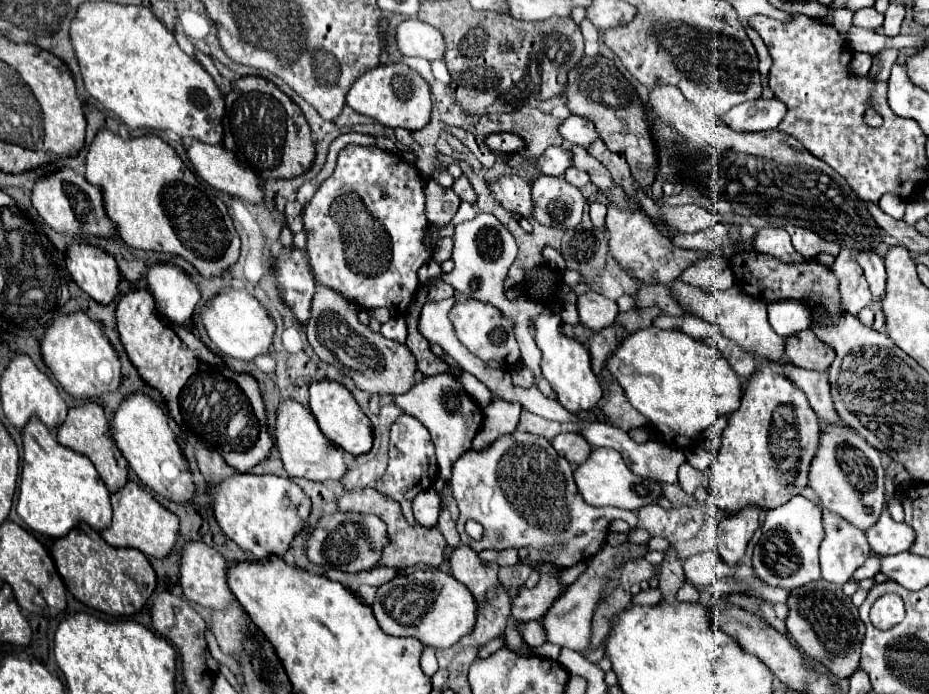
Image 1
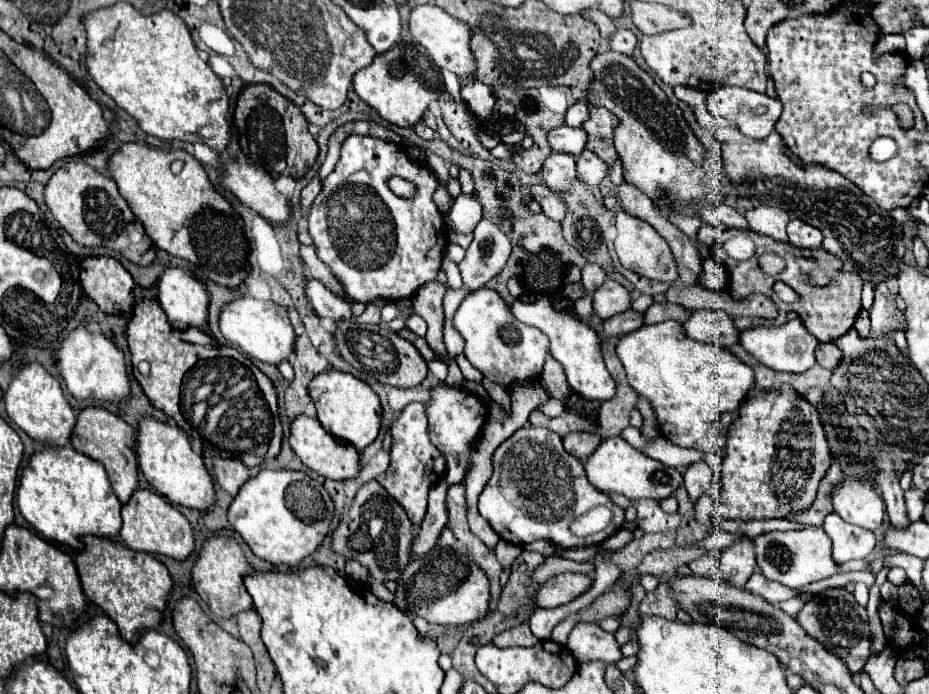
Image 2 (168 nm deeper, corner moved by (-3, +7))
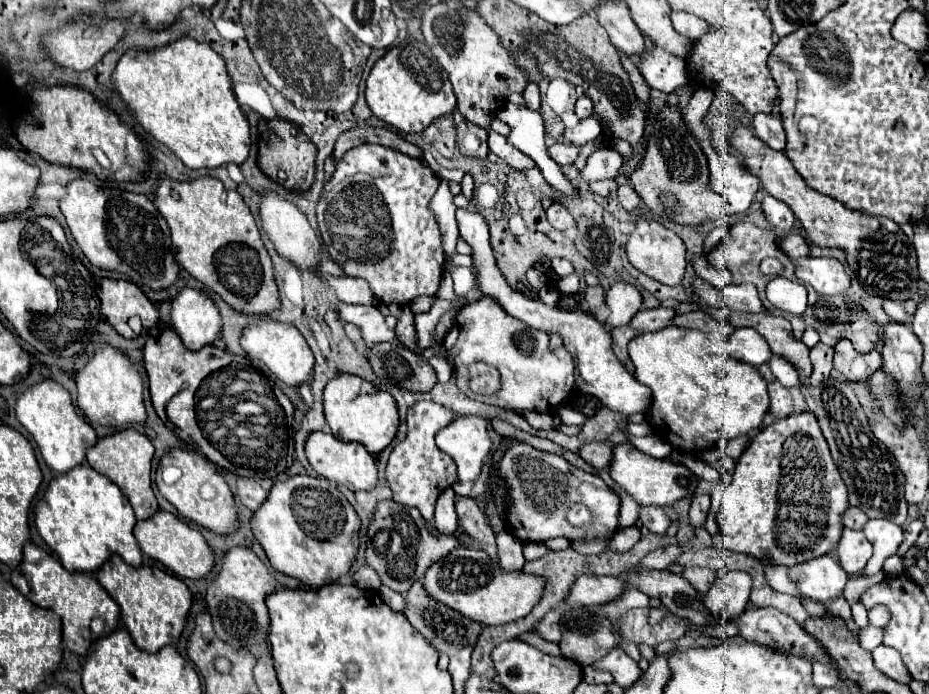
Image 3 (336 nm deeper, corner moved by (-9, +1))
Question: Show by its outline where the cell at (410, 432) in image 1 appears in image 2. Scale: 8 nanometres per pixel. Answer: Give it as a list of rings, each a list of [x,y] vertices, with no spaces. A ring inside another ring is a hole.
[[[409,404],[401,410],[391,426],[391,470],[381,474],[377,480],[387,488],[387,492],[401,502],[409,518],[419,526],[427,510],[427,492],[445,474],[445,456],[431,444],[427,436],[427,412],[425,404]]]

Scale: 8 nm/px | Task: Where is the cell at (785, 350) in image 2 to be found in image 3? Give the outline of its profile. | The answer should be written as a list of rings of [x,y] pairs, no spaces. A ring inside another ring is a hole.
[[[773,354],[771,360],[769,360],[769,368],[771,368],[773,376],[775,376],[785,388],[791,388],[791,386],[799,386],[799,384],[801,384],[799,370],[797,370],[789,360],[785,360],[783,356]]]

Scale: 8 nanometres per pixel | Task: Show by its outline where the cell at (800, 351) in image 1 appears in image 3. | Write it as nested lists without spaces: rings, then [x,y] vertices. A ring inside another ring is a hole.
[[[839,340],[839,344],[835,344],[833,366],[847,380],[867,380],[877,368],[883,366],[883,360],[877,350],[871,350],[869,354],[861,354],[853,348],[849,340]]]

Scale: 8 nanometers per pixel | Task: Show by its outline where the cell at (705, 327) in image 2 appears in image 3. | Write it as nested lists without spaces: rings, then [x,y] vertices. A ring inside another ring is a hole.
[[[735,328],[735,332],[725,338],[723,350],[729,352],[729,356],[753,366],[759,366],[771,358],[767,340],[763,340],[763,336],[759,336],[753,328]]]

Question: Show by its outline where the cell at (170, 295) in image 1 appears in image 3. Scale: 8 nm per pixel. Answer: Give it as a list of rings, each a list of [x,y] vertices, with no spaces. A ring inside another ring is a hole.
[[[181,288],[171,302],[171,326],[189,350],[199,350],[219,336],[221,314],[203,292]]]

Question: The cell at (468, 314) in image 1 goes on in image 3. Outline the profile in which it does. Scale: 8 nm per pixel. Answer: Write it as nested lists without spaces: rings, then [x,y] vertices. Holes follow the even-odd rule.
[[[483,296],[477,302],[471,302],[467,306],[463,306],[457,312],[457,322],[455,326],[449,330],[449,334],[443,340],[443,346],[451,352],[453,356],[453,366],[455,366],[455,382],[457,387],[463,394],[469,398],[491,404],[491,406],[499,406],[505,410],[535,410],[535,412],[555,412],[561,402],[573,392],[575,388],[575,378],[573,378],[573,360],[567,354],[565,348],[559,348],[559,354],[549,350],[549,336],[545,332],[539,332],[527,324],[523,324],[521,320],[515,320],[513,316],[509,316],[499,304],[497,300],[493,300],[491,296]],[[475,362],[485,362],[489,366],[493,366],[495,370],[499,370],[501,374],[501,388],[489,396],[481,396],[471,392],[469,387],[469,367]]]

